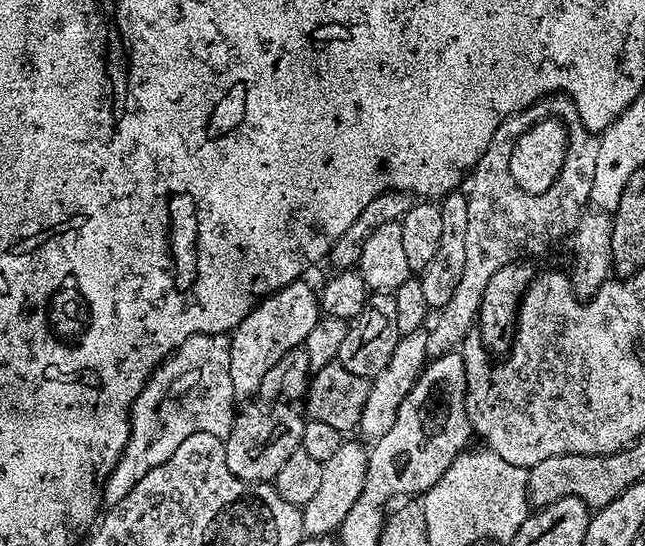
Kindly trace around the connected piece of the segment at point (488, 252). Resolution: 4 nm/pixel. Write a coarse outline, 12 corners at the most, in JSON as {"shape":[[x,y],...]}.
{"shape":[[510,114],[471,169],[466,267],[427,329],[457,351],[496,271],[571,237],[590,204],[600,137],[565,122],[564,210],[526,210]]}

